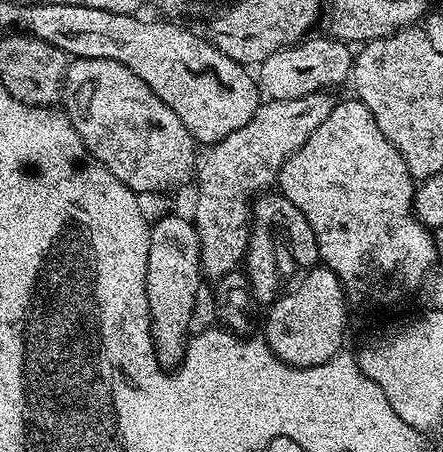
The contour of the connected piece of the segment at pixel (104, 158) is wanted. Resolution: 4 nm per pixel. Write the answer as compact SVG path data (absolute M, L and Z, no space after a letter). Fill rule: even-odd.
M108 58L71 59L62 80L60 104L86 151L134 193L166 192L191 183L196 172L194 136L128 66Z

